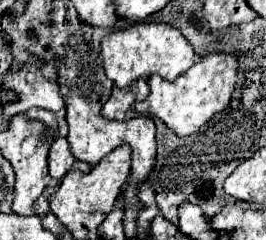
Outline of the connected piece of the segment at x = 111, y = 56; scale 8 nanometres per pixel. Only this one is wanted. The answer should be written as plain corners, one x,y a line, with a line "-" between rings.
138,23
124,31
116,31
102,39
102,57
108,79
118,89
130,89
134,81
150,75
160,75
164,81
174,81
178,75
186,73
196,61
192,45
184,35
166,23

